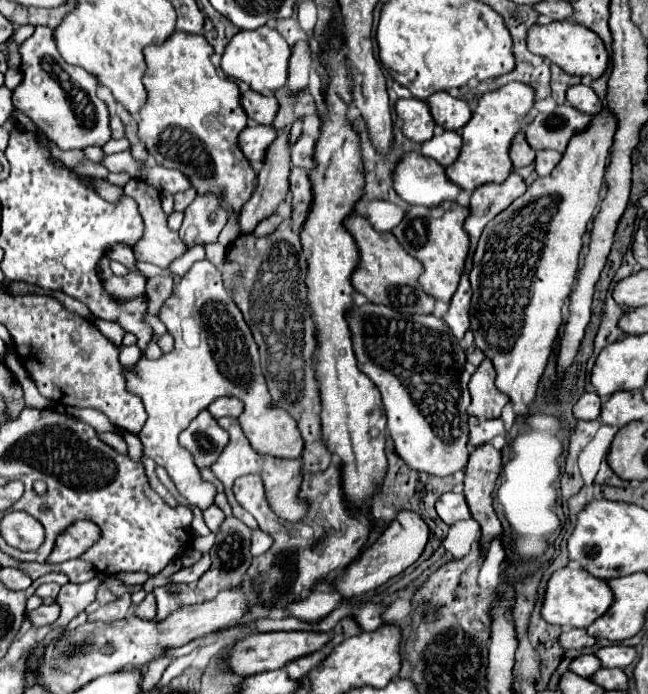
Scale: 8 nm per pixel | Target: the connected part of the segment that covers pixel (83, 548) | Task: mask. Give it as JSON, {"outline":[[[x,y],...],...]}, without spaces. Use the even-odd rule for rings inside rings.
{"outline":[[[78,521],[58,537],[48,563],[62,563],[68,559],[76,559],[82,553],[86,553],[98,539],[100,529],[94,521]]]}

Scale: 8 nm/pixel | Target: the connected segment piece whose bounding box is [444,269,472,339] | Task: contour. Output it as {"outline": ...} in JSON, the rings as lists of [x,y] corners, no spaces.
{"outline":[[[466,269],[460,279],[458,291],[454,293],[454,297],[450,301],[450,309],[444,317],[446,325],[456,335],[456,339],[462,339],[464,333],[470,329],[470,299],[472,299],[472,289],[470,289],[468,269]]]}

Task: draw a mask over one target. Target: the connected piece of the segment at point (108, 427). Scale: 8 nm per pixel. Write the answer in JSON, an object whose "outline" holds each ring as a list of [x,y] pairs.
{"outline":[[[72,409],[72,415],[74,417],[78,417],[78,419],[82,419],[84,423],[88,423],[90,427],[94,427],[98,433],[104,433],[104,431],[118,431],[110,421],[108,421],[108,417],[102,413],[102,411],[98,411],[98,409]]]}

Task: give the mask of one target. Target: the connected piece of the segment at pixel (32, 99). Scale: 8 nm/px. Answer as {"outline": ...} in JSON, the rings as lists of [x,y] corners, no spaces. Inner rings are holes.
{"outline":[[[36,27],[34,35],[26,39],[20,47],[22,65],[20,71],[24,75],[22,83],[14,89],[12,103],[26,117],[30,117],[36,127],[40,127],[50,141],[54,141],[60,149],[86,149],[88,145],[102,147],[110,137],[108,127],[108,109],[104,101],[96,97],[94,77],[82,67],[68,65],[56,49],[54,29]],[[52,71],[52,75],[50,75]],[[58,81],[64,81],[64,89]]]}

